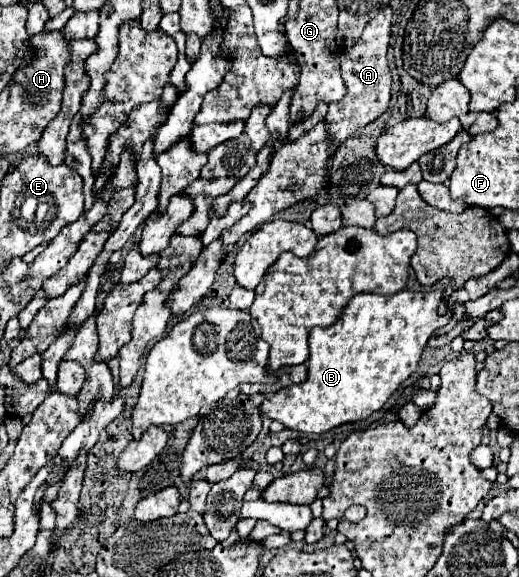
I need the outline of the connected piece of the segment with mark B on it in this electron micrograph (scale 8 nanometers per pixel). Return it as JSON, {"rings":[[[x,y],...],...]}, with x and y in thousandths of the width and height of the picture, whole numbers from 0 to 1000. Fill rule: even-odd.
{"rings":[[[773,503],[757,513],[730,510],[688,510],[672,520],[657,551],[630,568],[603,568],[595,582],[595,655],[584,666],[565,666],[538,676],[530,686],[507,693],[503,714],[522,728],[541,731],[549,742],[576,745],[588,752],[622,752],[645,738],[688,731],[711,724],[719,714],[734,711],[753,683],[800,645],[819,593],[830,579],[865,558],[865,544],[846,544],[854,520],[854,503],[834,503],[827,510],[807,510],[792,503]]]}

